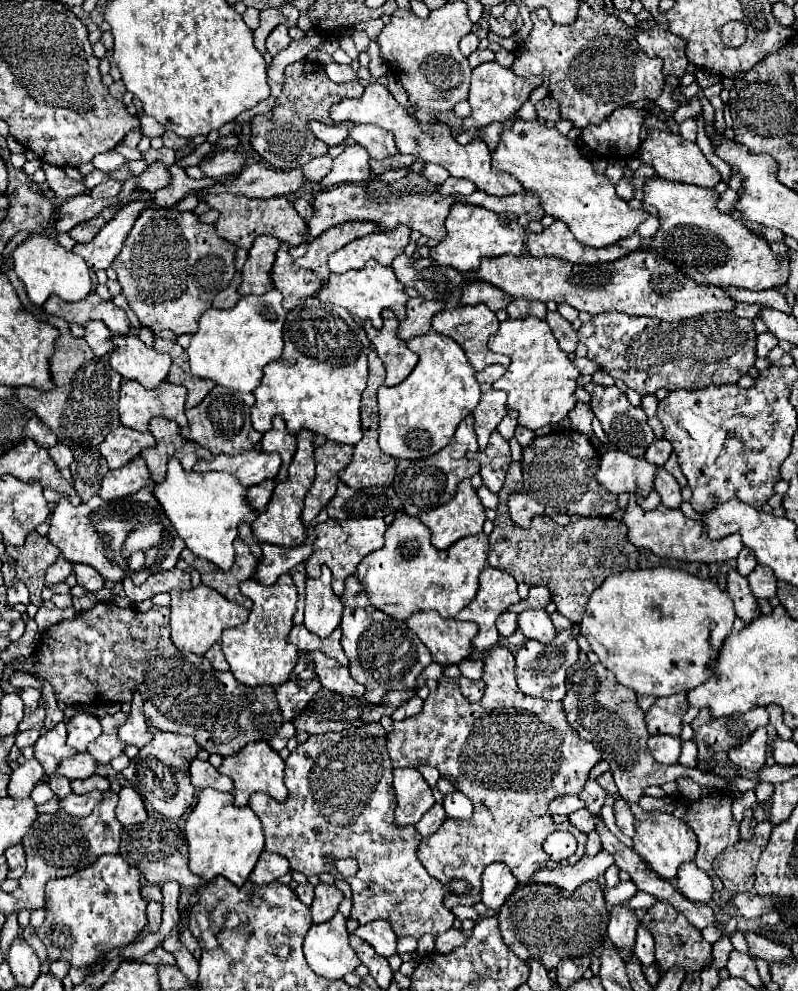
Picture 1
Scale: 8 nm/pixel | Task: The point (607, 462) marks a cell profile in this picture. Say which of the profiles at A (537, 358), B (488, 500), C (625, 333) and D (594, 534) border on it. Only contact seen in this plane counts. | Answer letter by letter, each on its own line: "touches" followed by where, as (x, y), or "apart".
A: apart
B: apart
C: apart
D: apart

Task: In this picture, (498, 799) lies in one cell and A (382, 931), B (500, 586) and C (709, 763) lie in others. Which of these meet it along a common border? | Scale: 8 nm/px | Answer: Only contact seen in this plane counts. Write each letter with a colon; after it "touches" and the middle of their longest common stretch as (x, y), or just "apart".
A: apart
B: touches (491, 649)
C: apart

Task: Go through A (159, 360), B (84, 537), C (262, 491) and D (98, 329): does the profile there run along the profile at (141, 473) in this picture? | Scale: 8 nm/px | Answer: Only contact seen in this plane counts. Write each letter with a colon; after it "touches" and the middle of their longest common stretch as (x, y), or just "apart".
A: apart
B: touches (122, 497)
C: apart
D: apart

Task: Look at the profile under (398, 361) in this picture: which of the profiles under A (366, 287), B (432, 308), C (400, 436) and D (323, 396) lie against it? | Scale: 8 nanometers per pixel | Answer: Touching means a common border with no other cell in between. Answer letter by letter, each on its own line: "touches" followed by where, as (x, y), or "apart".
A: touches (373, 324)
B: touches (398, 335)
C: touches (410, 371)
D: touches (366, 335)

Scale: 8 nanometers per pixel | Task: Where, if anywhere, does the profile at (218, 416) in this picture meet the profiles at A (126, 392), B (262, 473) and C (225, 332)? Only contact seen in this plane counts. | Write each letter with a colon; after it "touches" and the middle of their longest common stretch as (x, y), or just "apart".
A: touches (186, 418)
B: touches (235, 454)
C: touches (233, 389)

